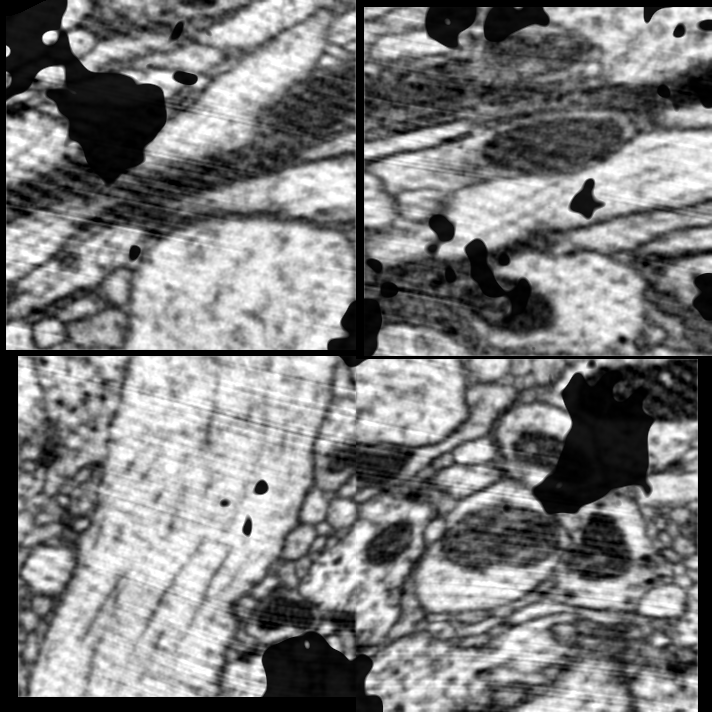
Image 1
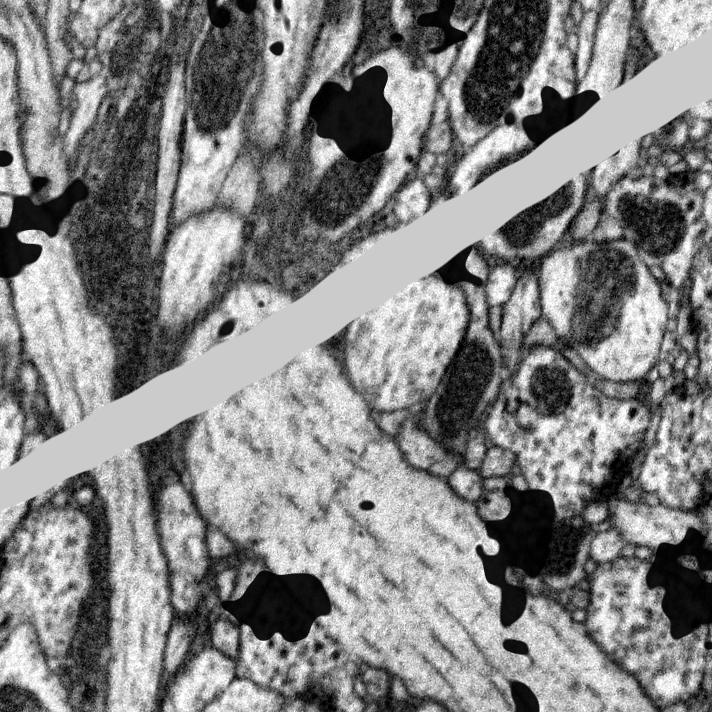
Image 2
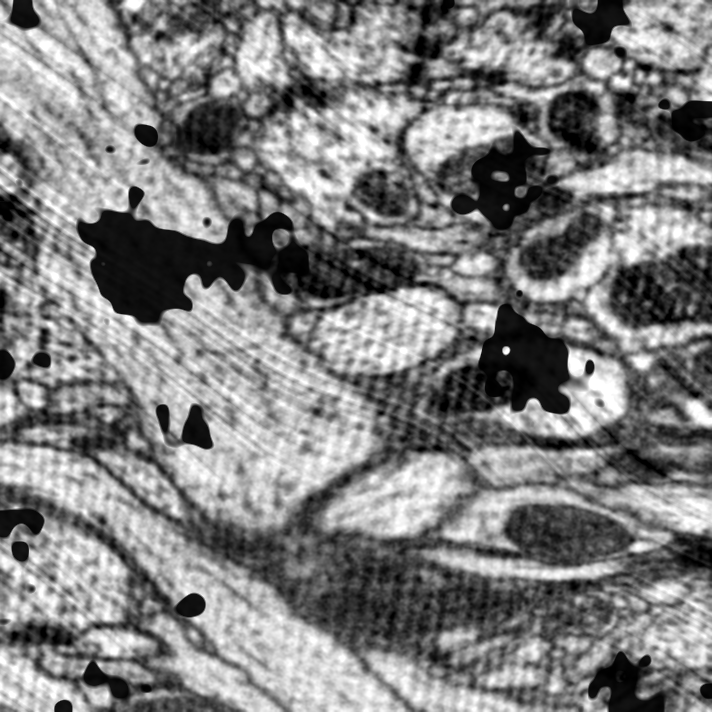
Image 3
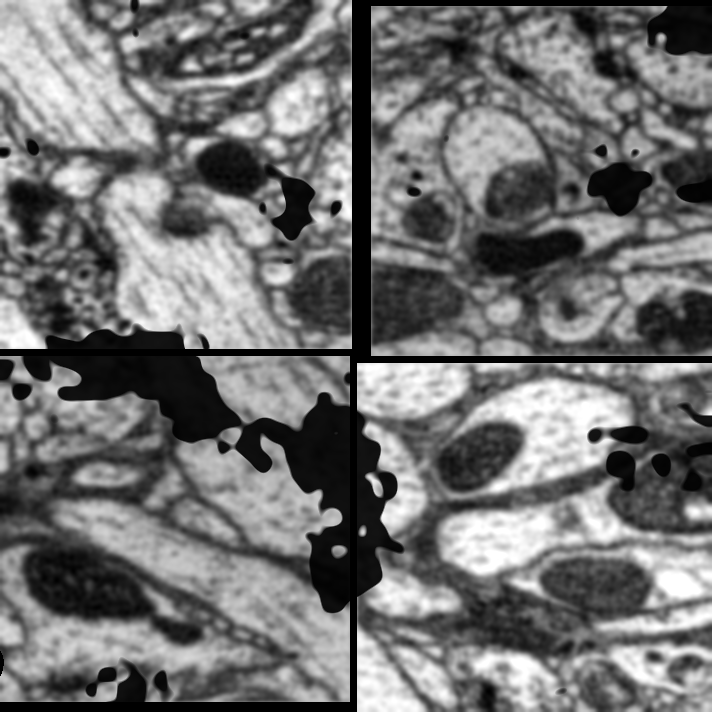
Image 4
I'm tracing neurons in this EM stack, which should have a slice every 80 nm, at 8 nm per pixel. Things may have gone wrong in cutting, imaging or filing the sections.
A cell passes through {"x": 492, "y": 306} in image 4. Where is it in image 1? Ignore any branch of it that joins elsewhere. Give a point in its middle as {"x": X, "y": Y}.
{"x": 480, "y": 451}

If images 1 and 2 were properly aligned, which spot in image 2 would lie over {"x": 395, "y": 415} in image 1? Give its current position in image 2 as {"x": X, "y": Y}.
{"x": 432, "y": 344}

